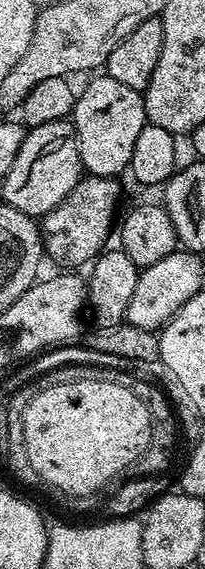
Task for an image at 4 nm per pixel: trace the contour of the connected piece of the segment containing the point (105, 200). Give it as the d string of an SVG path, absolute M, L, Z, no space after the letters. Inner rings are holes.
M85 175L70 190L70 194L66 194L66 198L62 198L62 202L58 202L58 206L54 206L42 218L42 243L47 259L52 259L56 264L65 264L65 269L80 270L80 267L91 265L101 252L105 251L108 235L113 235L114 220L112 224L112 215L116 212L116 203L120 200L120 183L119 179L110 176L89 176Z

